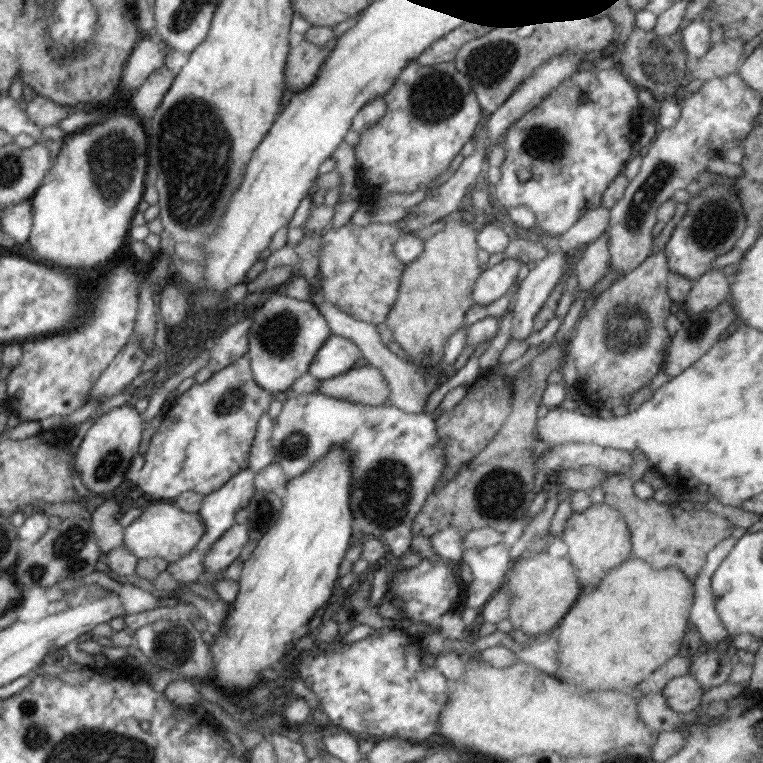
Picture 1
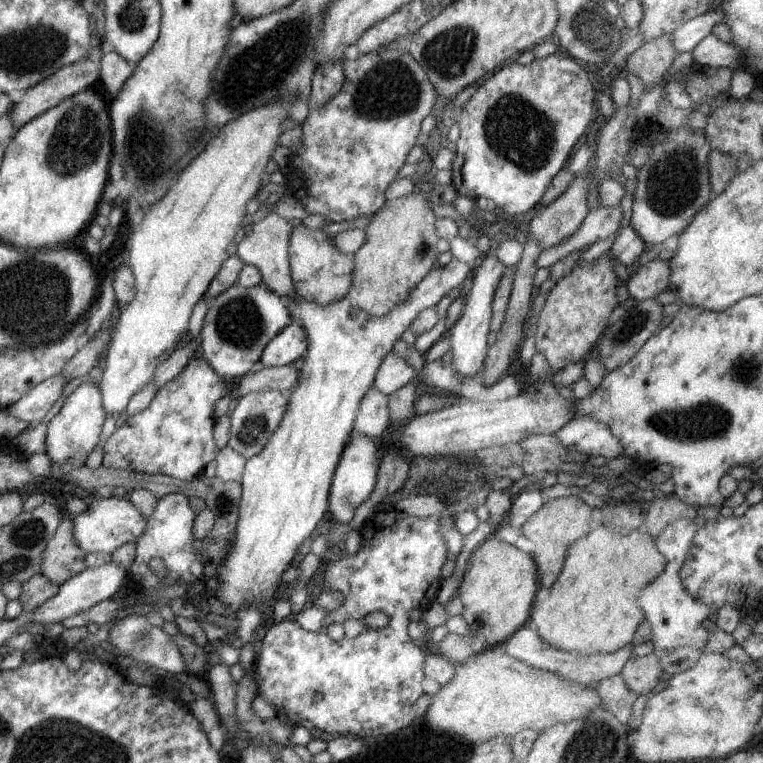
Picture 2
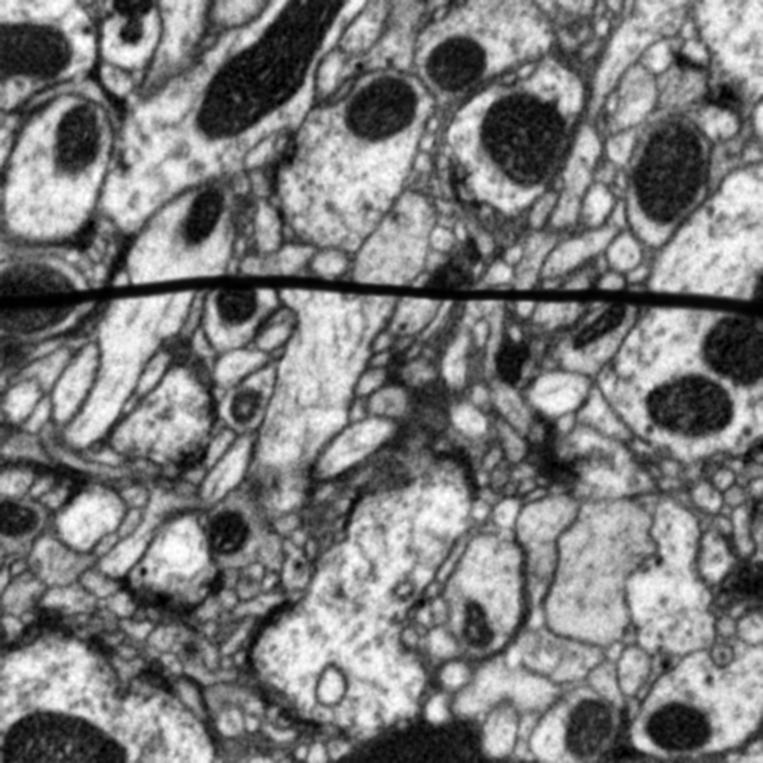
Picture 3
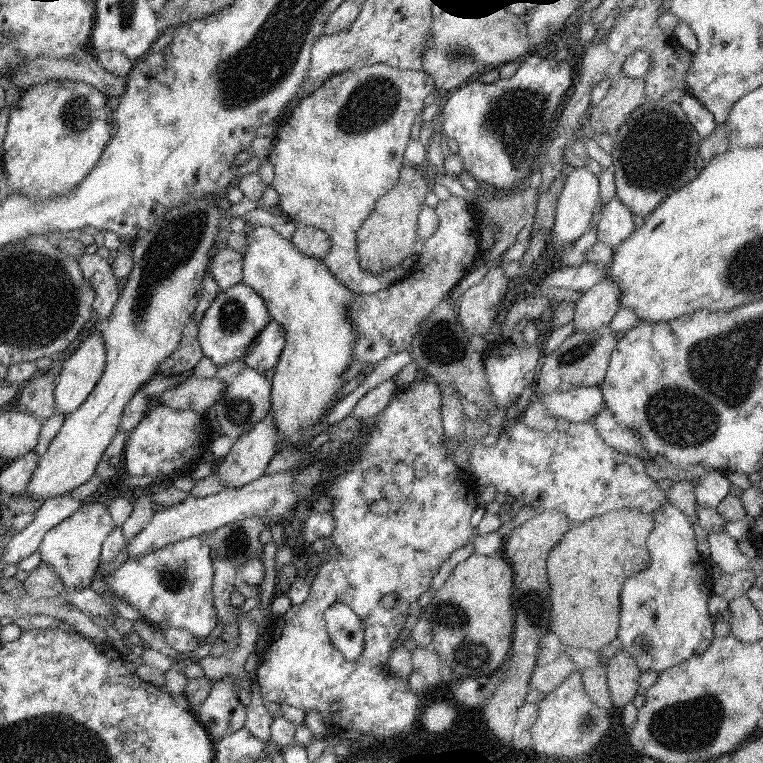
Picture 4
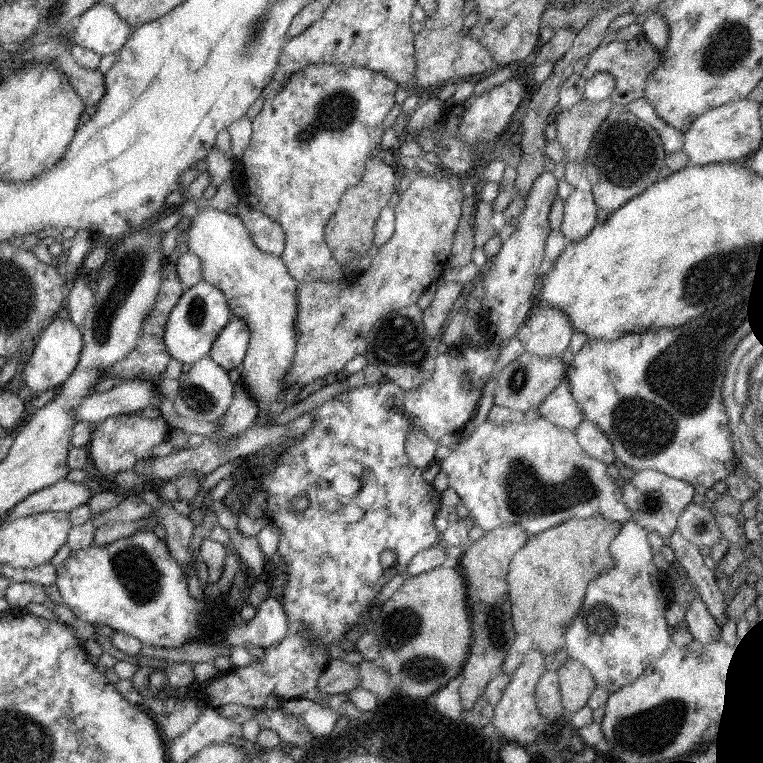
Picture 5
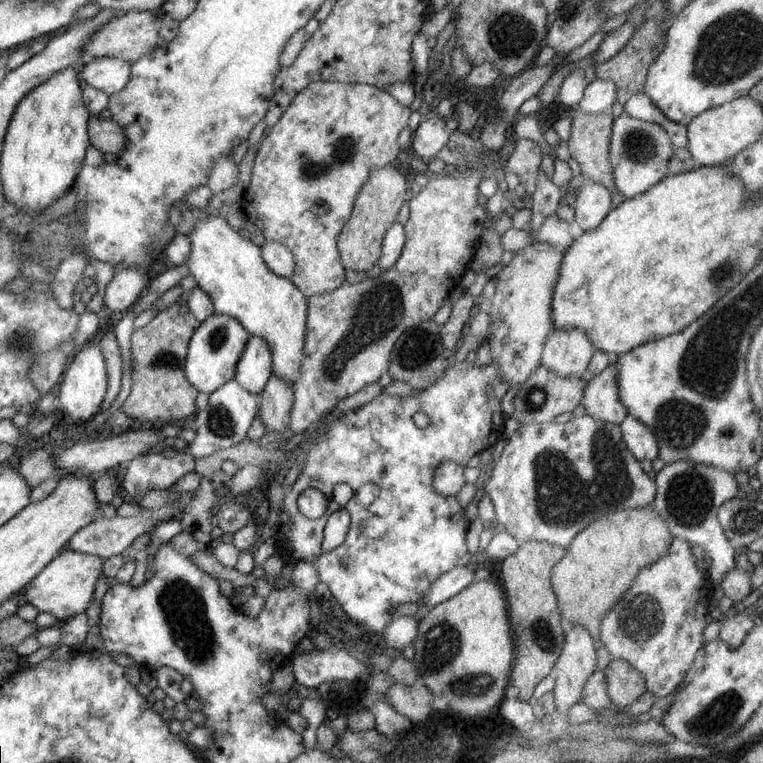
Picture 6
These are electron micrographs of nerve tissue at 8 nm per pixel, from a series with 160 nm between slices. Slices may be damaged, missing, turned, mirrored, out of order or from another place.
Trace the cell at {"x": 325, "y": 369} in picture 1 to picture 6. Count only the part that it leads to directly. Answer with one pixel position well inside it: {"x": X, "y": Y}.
{"x": 255, "y": 369}

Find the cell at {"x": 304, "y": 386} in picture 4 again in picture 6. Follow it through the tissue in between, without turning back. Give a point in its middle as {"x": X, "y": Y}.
{"x": 232, "y": 270}

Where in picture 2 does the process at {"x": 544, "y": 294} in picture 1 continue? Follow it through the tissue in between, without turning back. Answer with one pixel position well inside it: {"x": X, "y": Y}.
{"x": 469, "y": 343}

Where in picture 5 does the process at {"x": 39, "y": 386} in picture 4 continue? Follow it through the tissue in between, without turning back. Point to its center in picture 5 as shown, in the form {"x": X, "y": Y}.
{"x": 8, "y": 409}

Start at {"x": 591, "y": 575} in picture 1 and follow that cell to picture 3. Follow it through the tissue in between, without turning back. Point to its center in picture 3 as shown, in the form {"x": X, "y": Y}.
{"x": 540, "y": 523}

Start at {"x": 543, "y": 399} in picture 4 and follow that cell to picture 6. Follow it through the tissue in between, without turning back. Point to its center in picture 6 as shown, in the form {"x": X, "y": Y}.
{"x": 601, "y": 401}

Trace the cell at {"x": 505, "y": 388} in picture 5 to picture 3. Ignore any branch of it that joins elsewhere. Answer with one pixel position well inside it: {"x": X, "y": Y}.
{"x": 592, "y": 344}

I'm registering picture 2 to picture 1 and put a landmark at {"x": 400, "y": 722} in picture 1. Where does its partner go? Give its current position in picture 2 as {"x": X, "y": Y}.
{"x": 372, "y": 709}

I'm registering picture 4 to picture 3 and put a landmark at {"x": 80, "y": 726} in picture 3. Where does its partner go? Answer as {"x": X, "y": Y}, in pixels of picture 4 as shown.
{"x": 80, "y": 729}

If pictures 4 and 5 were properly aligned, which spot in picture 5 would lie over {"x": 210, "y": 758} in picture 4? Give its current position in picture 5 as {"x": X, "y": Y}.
{"x": 173, "y": 758}

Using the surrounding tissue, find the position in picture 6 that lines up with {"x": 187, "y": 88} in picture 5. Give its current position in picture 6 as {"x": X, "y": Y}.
{"x": 201, "y": 120}

